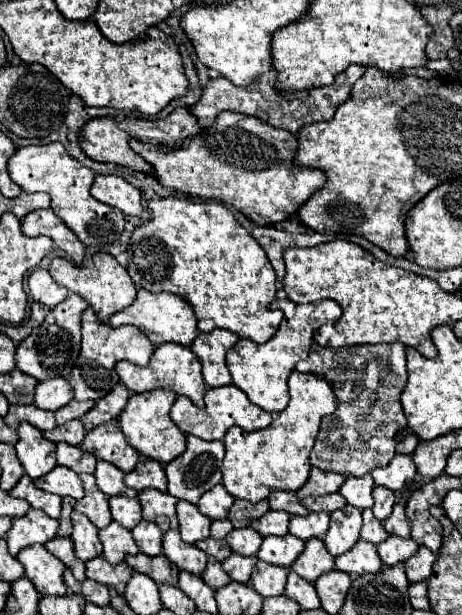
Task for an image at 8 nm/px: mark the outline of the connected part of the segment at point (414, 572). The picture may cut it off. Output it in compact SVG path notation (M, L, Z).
M420 547L406 563L404 563L404 569L406 569L406 577L410 583L418 583L418 581L426 581L432 573L432 565L436 561L436 553L432 553L430 549L426 547Z

